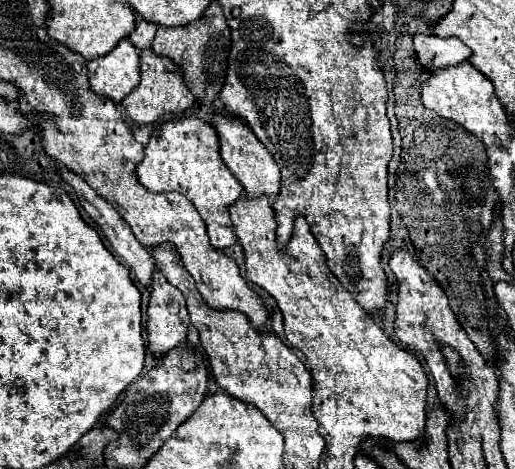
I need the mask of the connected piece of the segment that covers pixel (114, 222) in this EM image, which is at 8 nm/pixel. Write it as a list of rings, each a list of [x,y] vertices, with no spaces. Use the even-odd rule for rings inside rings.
[[[62,167],[62,177],[74,187],[74,191],[76,191],[76,195],[78,195],[78,201],[80,201],[80,205],[84,207],[84,211],[100,225],[100,229],[104,231],[104,235],[108,237],[108,241],[112,243],[112,247],[114,247],[114,251],[122,257],[122,261],[128,265],[128,267],[132,267],[132,273],[134,273],[134,277],[136,277],[136,281],[142,285],[142,287],[146,287],[146,289],[150,289],[150,285],[152,285],[152,275],[154,275],[154,271],[156,271],[156,267],[154,267],[154,263],[152,263],[152,259],[150,259],[150,253],[146,251],[146,247],[142,247],[138,241],[136,241],[136,237],[134,237],[134,233],[132,233],[132,229],[130,229],[130,225],[120,217],[120,213],[108,203],[108,201],[104,201],[82,177],[78,177],[76,173],[72,173],[72,171],[68,171],[66,167]]]

